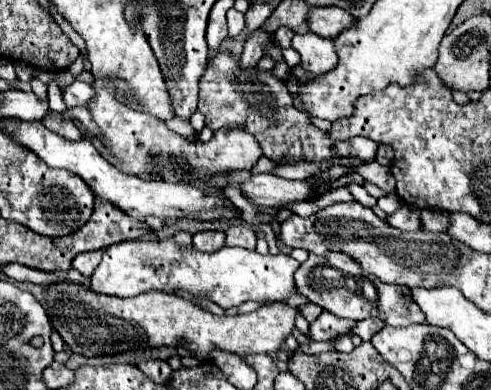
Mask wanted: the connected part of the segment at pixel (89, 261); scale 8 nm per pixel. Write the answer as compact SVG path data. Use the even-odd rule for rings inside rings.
M98 249L98 251L86 251L86 253L80 253L80 255L74 257L72 267L74 267L76 271L80 271L80 273L88 279L88 277L94 273L94 269L98 267L100 257L102 257L102 251L100 251L100 249Z

